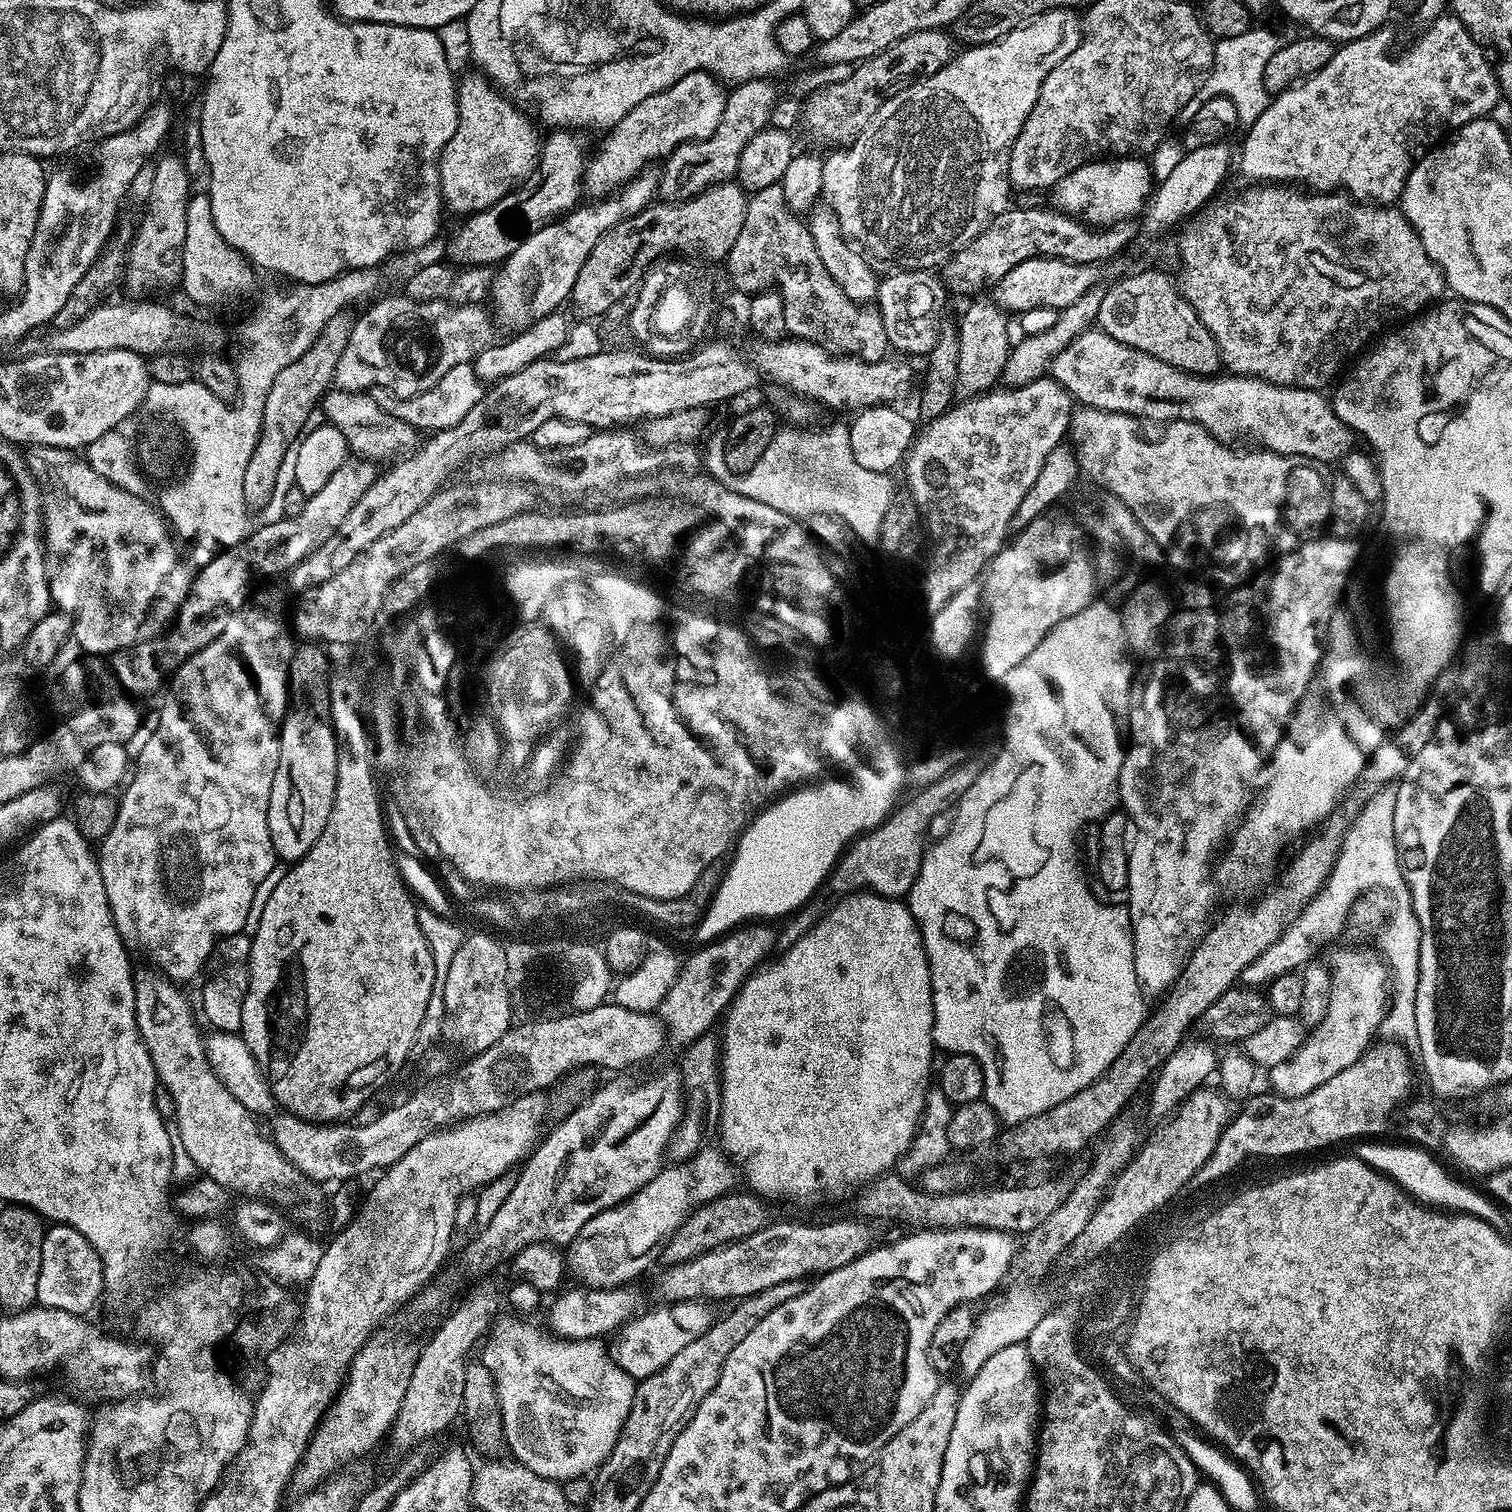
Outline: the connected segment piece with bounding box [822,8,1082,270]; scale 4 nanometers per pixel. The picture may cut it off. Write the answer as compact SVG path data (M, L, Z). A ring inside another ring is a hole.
M1070 8L1050 10L1041 16L1035 16L1020 28L1010 30L1010 34L1006 34L1000 40L995 40L993 44L967 47L964 50L966 52L961 51L959 55L953 57L951 63L942 70L938 70L938 74L920 80L914 86L902 90L902 94L885 100L884 105L876 111L874 118L866 126L866 130L862 130L862 134L858 134L851 144L833 151L836 153L824 160L822 196L828 207L838 214L840 230L849 241L862 246L863 251L869 257L877 256L880 260L893 260L901 269L932 270L936 268L935 264L943 265L951 260L952 255L965 248L994 217L1007 212L1010 207L1010 201L1008 201L1010 149L1018 138L1030 110L1034 110L1034 102L1038 102L1038 94L1042 90L1042 82L1046 82L1046 74L1050 74L1050 70L1054 70L1054 66L1058 66L1058 62L1062 62L1062 58L1070 58L1070 54L1074 54L1074 50L1078 50L1082 41L1082 32L1080 34L1080 20L1076 16L1079 15Z

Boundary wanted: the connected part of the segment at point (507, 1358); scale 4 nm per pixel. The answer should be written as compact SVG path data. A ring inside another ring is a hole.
M509 1316L510 1318L504 1318L501 1317L500 1319L497 1319L491 1326L491 1329L489 1331L489 1334L487 1335L487 1338L485 1339L484 1345L486 1344L482 1355L480 1355L480 1361L487 1366L488 1370L493 1374L494 1382L496 1383L496 1393L498 1395L498 1400L500 1404L500 1410L501 1410L501 1416L503 1418L503 1428L504 1428L504 1439L505 1439L505 1445L507 1446L507 1449L510 1448L511 1452L509 1452L512 1456L513 1459L519 1461L520 1464L523 1464L526 1466L528 1470L532 1470L534 1474L540 1474L542 1477L546 1478L547 1480L555 1480L556 1483L563 1483L565 1480L572 1479L574 1477L580 1477L580 1476L585 1476L589 1475L590 1473L593 1473L597 1468L600 1467L607 1459L607 1457L610 1455L612 1452L617 1439L619 1437L619 1434L621 1434L621 1430L623 1428L623 1424L628 1416L628 1413L630 1413L630 1408L632 1406L632 1400L634 1398L635 1394L635 1388L636 1388L636 1380L628 1375L626 1371L624 1371L617 1363L614 1361L613 1357L611 1356L611 1353L609 1352L609 1349L606 1348L603 1345L604 1342L600 1341L599 1339L594 1339L594 1340L572 1340L572 1341L567 1341L563 1338L555 1338L552 1337L551 1335L544 1335L542 1334L538 1329L532 1328L530 1325L520 1322L517 1317L514 1316Z

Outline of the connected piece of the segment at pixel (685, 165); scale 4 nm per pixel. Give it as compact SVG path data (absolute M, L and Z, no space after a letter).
M768 78L737 83L733 87L736 89L728 92L726 110L722 110L722 122L718 122L718 130L714 130L714 134L710 134L710 138L705 140L689 140L688 143L677 146L663 163L665 166L662 167L658 193L661 201L688 200L691 196L696 196L716 184L731 181L736 176L742 150L746 150L750 138L769 127L778 99L772 83Z

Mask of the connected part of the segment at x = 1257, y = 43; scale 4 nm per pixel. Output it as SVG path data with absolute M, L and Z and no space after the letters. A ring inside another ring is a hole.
M1251 26L1244 34L1225 40L1217 39L1214 47L1214 62L1212 71L1204 80L1198 96L1201 101L1209 100L1215 96L1228 96L1236 107L1236 119L1241 125L1251 126L1266 110L1270 103L1270 94L1264 85L1264 71L1266 62L1280 49L1281 37L1278 38L1268 28Z

